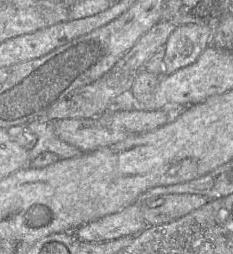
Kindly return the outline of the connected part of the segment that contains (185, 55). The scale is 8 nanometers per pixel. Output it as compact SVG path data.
M184 24L176 26L165 44L161 76L194 63L200 54L211 45L212 25Z

